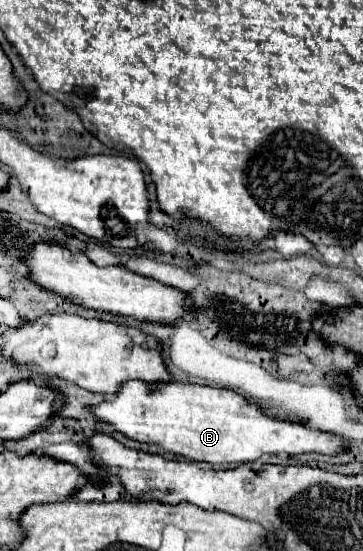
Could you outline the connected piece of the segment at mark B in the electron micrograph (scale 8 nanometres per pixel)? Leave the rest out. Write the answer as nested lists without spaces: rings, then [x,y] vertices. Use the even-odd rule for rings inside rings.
[[[128,380],[110,400],[90,406],[88,410],[94,418],[110,424],[130,440],[160,444],[176,456],[208,464],[244,464],[264,454],[336,454],[344,446],[338,436],[310,432],[300,424],[292,426],[266,416],[256,404],[230,388]]]

